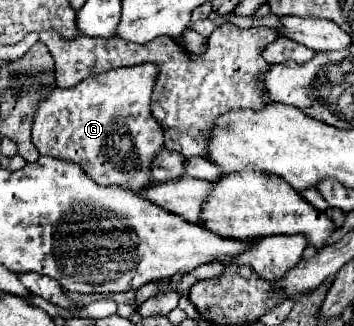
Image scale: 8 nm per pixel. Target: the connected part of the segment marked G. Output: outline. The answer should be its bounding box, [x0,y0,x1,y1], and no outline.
[32,64,164,194]

